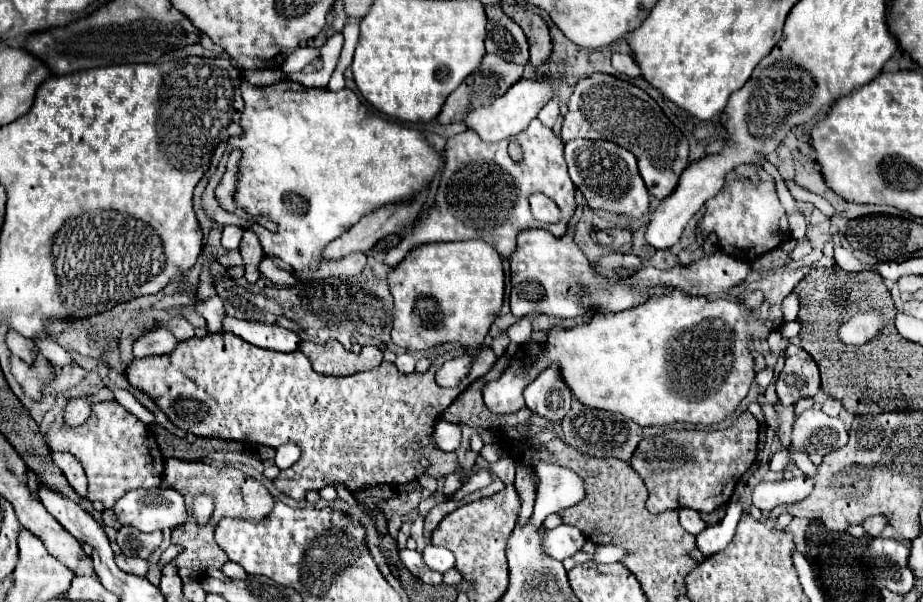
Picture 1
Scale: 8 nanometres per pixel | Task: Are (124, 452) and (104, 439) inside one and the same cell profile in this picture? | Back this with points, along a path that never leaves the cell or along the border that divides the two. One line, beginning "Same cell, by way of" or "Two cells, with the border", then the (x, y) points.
Same cell, by way of (119, 453)

